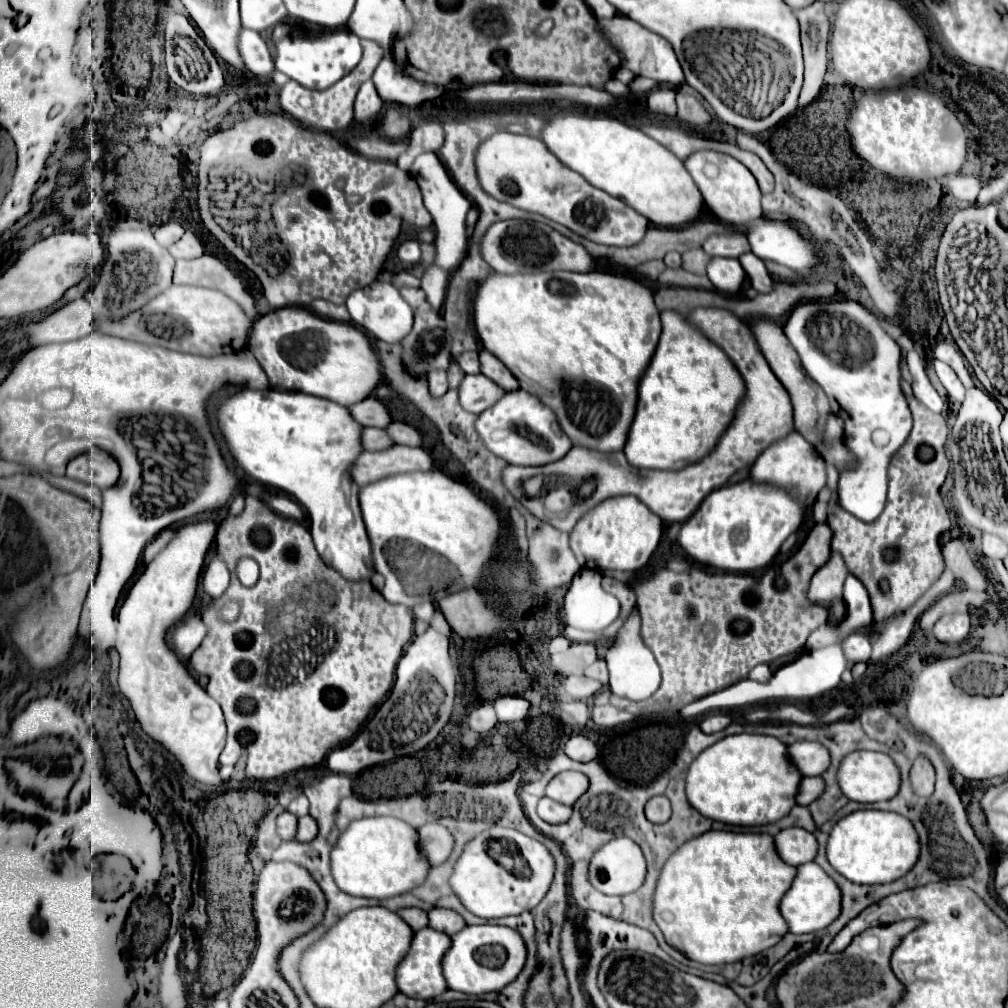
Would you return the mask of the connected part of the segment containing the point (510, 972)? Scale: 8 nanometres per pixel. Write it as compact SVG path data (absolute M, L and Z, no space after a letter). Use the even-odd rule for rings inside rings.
M484 924L484 926L466 926L462 932L452 936L452 948L448 950L448 954L444 956L442 968L444 968L444 978L448 982L448 988L464 992L464 994L486 994L486 992L500 992L504 986L508 986L510 982L514 982L518 978L518 974L522 972L524 964L526 964L526 944L522 940L522 936L508 926L492 926L492 924ZM500 944L502 948L506 948L508 958L500 968L488 968L482 966L474 954L480 946L494 946Z

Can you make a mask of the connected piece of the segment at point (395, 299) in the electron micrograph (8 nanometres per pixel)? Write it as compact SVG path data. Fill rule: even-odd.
M374 282L366 288L355 290L348 296L345 303L351 321L382 342L400 344L404 340L404 336L412 330L412 322L414 322L412 308L400 296L400 292L394 286L390 286L388 282Z

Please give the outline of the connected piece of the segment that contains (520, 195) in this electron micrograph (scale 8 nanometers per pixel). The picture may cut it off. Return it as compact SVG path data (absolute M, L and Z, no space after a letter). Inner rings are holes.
M498 132L480 144L476 166L482 188L488 194L494 194L494 198L542 214L596 244L634 246L644 238L650 226L642 214L626 206L622 200L594 188L578 172L564 166L540 138Z

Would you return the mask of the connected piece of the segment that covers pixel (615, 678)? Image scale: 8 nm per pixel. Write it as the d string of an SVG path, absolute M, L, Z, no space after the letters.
M636 606L624 618L624 622L614 638L614 644L606 652L606 662L608 662L608 672L610 672L610 690L616 696L640 702L640 700L650 698L658 690L660 670L658 670L654 654L648 650L648 646L644 644L644 640L640 636L640 612Z

